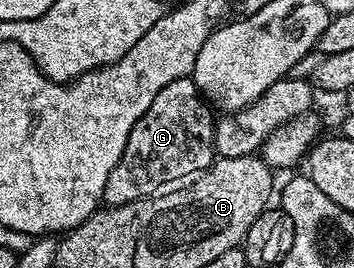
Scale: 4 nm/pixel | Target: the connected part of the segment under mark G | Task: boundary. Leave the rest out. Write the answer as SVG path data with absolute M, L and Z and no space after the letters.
M186 78L167 82L167 86L155 94L155 102L147 106L147 114L135 122L127 138L127 146L123 146L119 162L115 162L115 170L107 174L104 203L112 206L143 200L210 168L215 159L215 116L212 114L210 105L203 102L194 80Z

